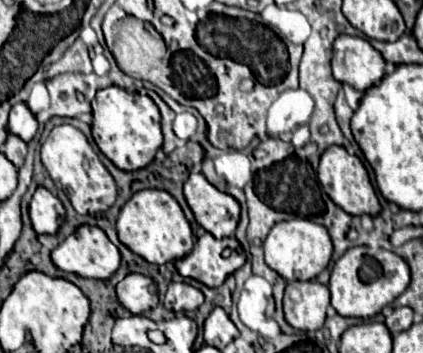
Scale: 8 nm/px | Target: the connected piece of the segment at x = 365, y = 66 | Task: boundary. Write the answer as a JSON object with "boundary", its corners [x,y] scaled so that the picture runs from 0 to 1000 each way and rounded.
{"boundary":[[[804,96],[785,125],[785,215],[842,255],[870,255],[908,215],[908,164],[865,108]]]}

